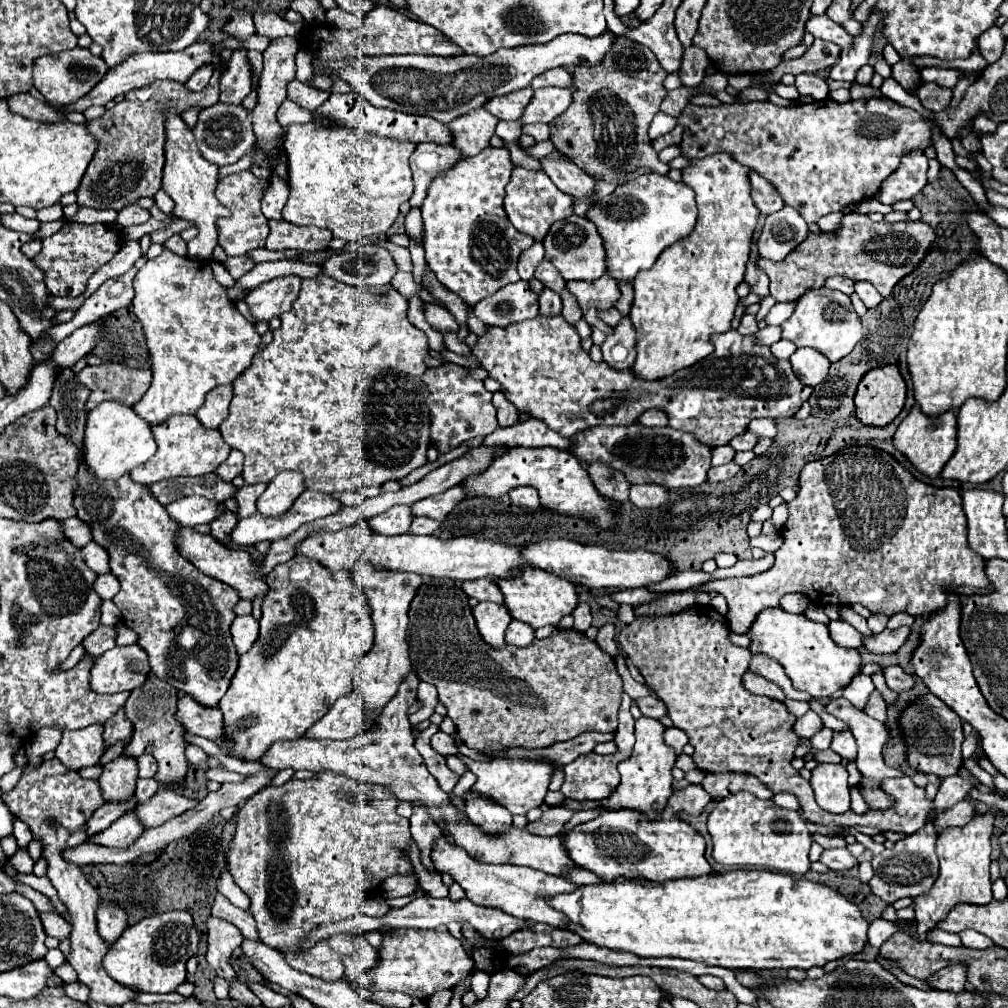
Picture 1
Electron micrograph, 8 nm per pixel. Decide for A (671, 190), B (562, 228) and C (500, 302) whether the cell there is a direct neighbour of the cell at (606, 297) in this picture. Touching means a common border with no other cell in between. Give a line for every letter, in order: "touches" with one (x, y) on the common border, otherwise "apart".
A: touches (611, 276)
B: touches (587, 280)
C: apart

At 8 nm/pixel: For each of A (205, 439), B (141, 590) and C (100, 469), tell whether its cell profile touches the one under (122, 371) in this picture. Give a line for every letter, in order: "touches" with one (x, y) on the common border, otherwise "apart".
A: apart
B: touches (89, 390)
C: touches (112, 399)

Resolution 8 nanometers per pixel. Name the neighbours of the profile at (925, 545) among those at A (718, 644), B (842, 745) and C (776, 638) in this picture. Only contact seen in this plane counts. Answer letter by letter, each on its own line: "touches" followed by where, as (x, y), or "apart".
A: touches (727, 623)
B: apart
C: touches (759, 614)

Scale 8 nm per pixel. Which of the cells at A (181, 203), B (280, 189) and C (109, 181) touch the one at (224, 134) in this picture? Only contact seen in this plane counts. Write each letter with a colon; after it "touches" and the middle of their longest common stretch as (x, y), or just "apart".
A: touches (200, 151)
B: apart
C: touches (210, 105)

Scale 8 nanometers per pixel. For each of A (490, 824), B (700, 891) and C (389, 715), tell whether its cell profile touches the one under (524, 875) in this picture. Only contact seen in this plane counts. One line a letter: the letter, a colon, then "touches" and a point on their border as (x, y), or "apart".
A: apart
B: touches (559, 909)
C: touches (507, 863)

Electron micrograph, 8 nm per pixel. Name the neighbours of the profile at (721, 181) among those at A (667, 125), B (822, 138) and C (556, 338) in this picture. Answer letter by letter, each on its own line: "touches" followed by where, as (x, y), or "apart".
A: apart
B: touches (726, 153)
C: touches (685, 367)

